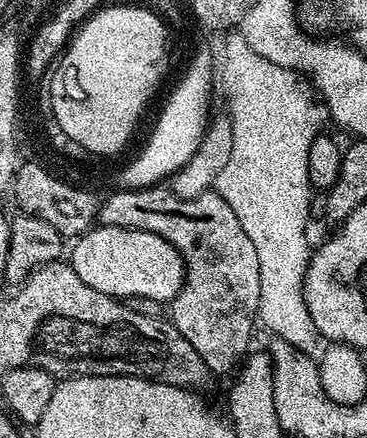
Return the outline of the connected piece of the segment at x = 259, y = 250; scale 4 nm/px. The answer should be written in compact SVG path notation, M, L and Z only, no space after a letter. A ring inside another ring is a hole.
M241 32L227 33L225 38L222 62L220 58L220 82L222 78L226 106L230 109L232 156L220 171L220 176L216 176L213 189L228 200L228 208L236 212L240 228L244 228L248 240L252 240L256 247L256 260L260 260L259 319L263 323L266 321L273 337L286 340L296 349L314 352L320 343L320 335L316 324L312 324L312 316L308 316L308 304L304 304L304 276L312 253L310 238L306 235L306 226L310 222L308 200L312 193L308 180L308 148L312 148L312 140L327 129L326 103L303 75L295 70L280 68L280 64L272 64L272 60L264 60L264 56L252 52Z

